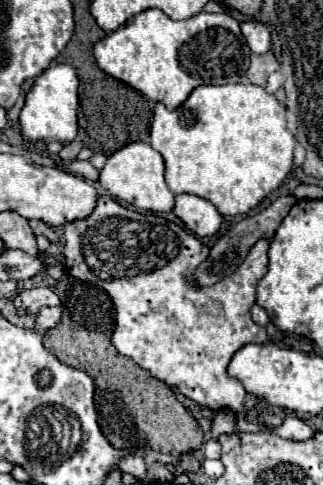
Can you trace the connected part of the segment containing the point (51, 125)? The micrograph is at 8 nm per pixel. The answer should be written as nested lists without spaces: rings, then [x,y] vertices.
[[[57,64],[37,76],[31,92],[27,94],[25,106],[19,114],[19,124],[25,138],[37,142],[61,142],[69,144],[77,136],[77,108],[79,108],[79,82],[77,72],[69,64]]]

